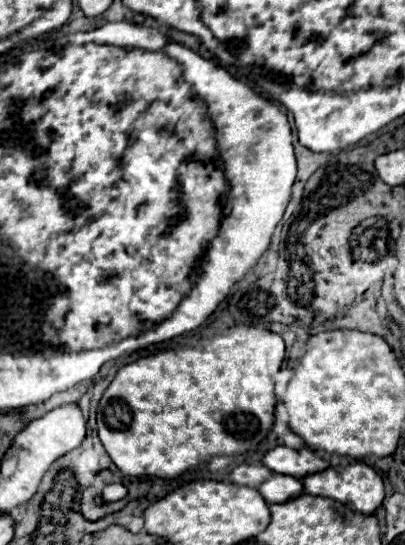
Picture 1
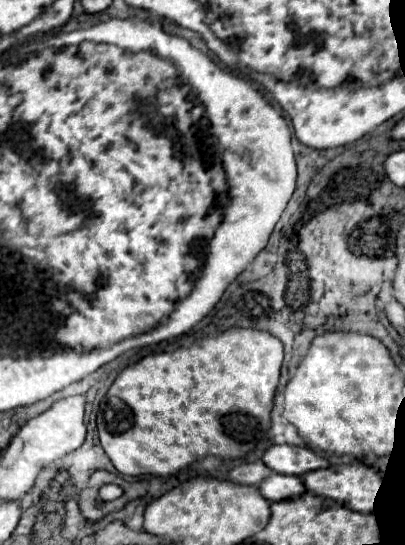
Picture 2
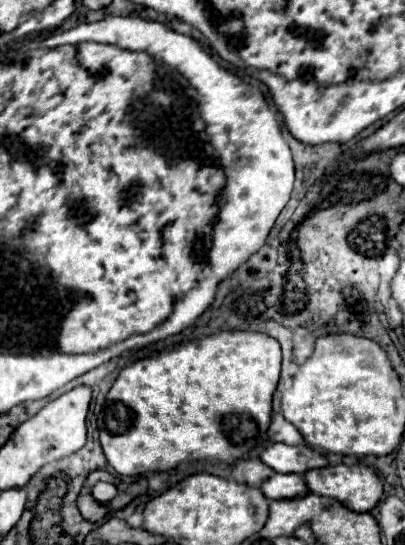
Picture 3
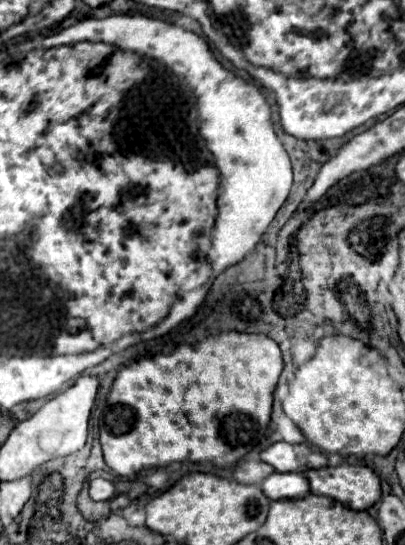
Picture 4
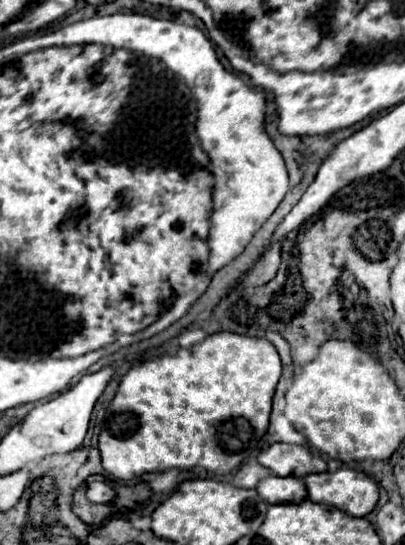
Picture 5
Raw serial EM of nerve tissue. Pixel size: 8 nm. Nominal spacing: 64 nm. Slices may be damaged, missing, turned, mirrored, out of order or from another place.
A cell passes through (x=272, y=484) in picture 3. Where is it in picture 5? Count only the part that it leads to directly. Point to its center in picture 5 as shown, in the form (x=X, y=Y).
(x=275, y=490)

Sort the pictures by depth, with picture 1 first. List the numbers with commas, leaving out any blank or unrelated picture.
1, 2, 3, 4, 5

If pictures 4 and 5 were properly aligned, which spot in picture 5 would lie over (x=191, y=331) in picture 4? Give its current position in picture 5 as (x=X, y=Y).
(x=192, y=333)

